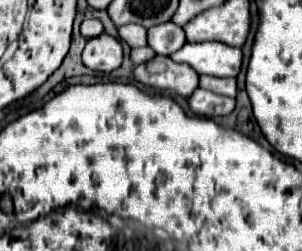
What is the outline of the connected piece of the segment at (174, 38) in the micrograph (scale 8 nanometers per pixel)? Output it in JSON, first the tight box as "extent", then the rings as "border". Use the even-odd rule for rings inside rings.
{"extent":[147,21,185,55],"border":[[[171,21],[147,29],[147,45],[157,55],[171,55],[179,47],[183,47],[183,43],[185,43],[183,29]]]}

